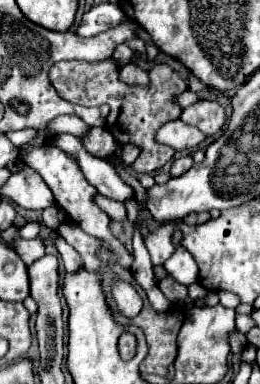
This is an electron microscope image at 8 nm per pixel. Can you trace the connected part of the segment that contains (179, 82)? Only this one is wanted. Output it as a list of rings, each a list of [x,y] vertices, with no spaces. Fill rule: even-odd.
[[[113,59],[97,61],[97,63],[83,63],[83,61],[61,61],[55,63],[53,69],[49,69],[51,85],[57,89],[57,93],[73,103],[81,103],[81,99],[91,99],[95,105],[107,103],[111,107],[111,113],[107,117],[107,129],[113,133],[117,143],[135,143],[141,147],[141,155],[131,165],[139,173],[153,173],[155,169],[163,167],[173,155],[173,147],[169,145],[157,145],[155,133],[161,125],[179,119],[181,107],[175,105],[171,99],[183,91],[187,91],[187,83],[169,67],[169,65],[155,65],[149,71],[151,85],[125,85],[119,79],[119,65]]]

